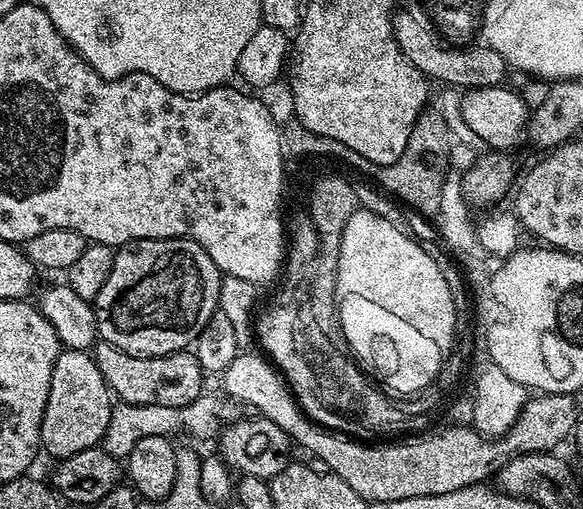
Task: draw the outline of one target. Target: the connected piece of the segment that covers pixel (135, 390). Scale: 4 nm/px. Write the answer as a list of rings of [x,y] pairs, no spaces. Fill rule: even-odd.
[[[97,340],[94,356],[98,371],[102,371],[102,379],[108,384],[109,390],[126,404],[158,404],[163,407],[181,408],[198,399],[206,389],[204,368],[192,351],[181,351],[161,357],[139,357],[126,355],[126,351],[116,349],[109,341]]]

